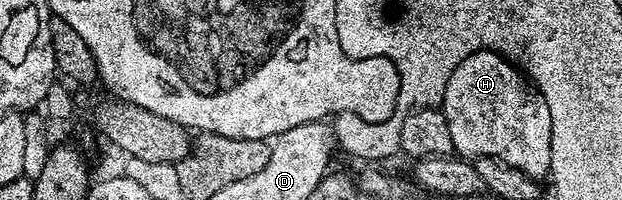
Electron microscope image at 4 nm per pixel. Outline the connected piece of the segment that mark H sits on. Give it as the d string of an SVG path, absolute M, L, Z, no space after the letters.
M494 50L474 52L456 64L452 76L448 76L440 109L446 117L455 155L466 160L492 158L530 180L545 179L549 175L552 160L552 116L548 116L548 106L538 91L528 85L527 79Z

